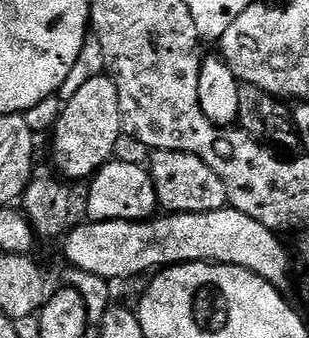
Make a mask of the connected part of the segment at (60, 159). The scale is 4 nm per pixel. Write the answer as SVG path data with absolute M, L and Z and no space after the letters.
M108 76L93 78L76 92L76 96L65 99L62 114L52 131L54 137L54 162L52 166L63 179L89 179L98 169L115 157L114 149L124 138L120 116L120 96L116 84Z

